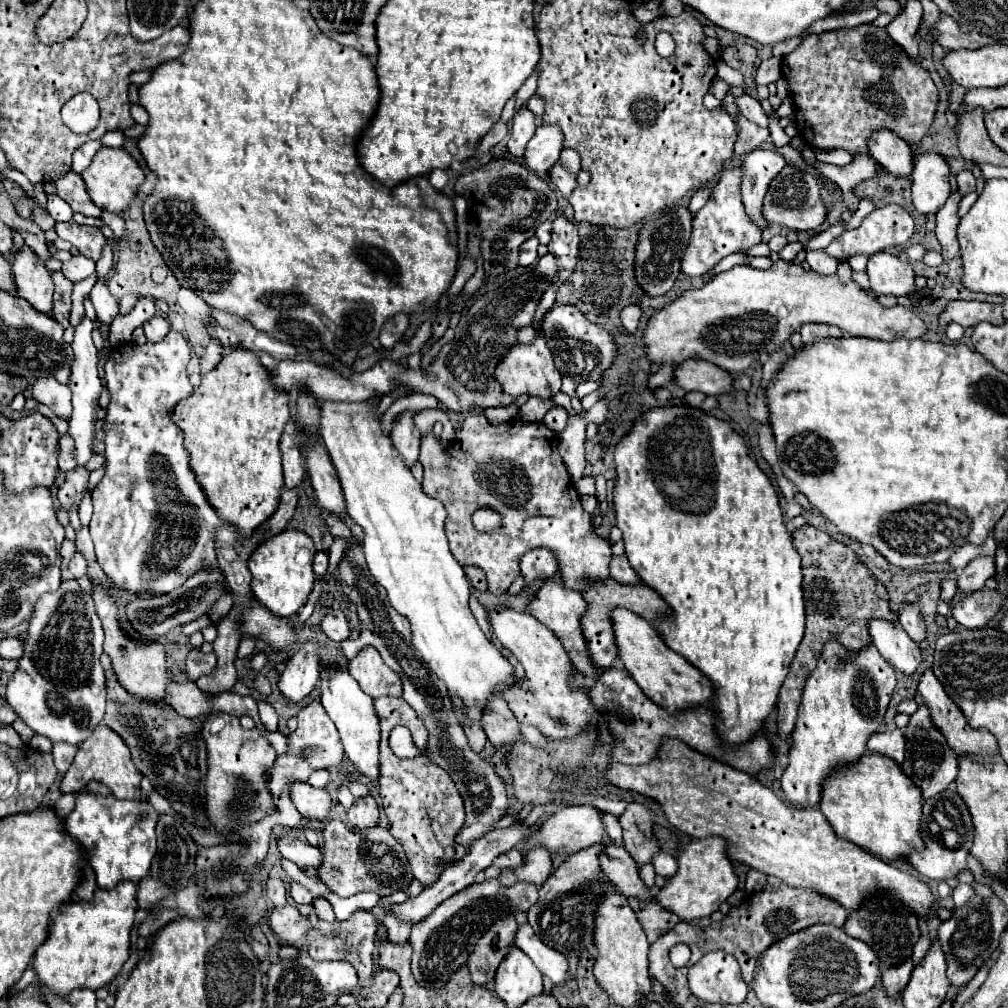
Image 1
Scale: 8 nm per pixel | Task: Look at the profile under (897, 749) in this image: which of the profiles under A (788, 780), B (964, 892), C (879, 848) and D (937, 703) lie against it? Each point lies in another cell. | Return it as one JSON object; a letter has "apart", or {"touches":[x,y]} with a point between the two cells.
{"A":{"touches":[870,736]},"B":"apart","C":{"touches":[884,754]},"D":"apart"}

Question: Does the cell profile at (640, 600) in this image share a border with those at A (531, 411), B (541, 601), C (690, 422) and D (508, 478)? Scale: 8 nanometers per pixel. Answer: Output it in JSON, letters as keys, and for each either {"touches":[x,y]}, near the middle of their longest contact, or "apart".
{"A":"apart","B":{"touches":[583,633]},"C":{"touches":[659,596]},"D":{"touches":[594,580]}}

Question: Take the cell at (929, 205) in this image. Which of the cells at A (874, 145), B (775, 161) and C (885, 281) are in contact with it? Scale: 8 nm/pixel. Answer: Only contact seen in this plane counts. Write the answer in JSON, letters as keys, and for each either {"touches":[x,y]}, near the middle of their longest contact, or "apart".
{"A":{"touches":[913,167]},"B":"apart","C":"apart"}

